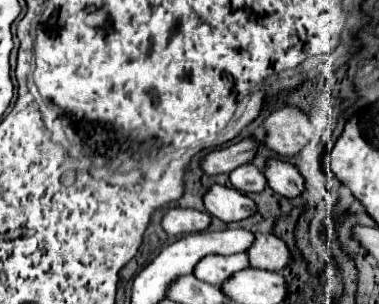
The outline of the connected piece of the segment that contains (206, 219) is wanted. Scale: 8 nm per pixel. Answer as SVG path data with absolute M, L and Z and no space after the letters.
M170 209L164 219L162 227L168 235L184 235L184 233L196 233L208 229L212 217L208 213L196 211L196 209Z

